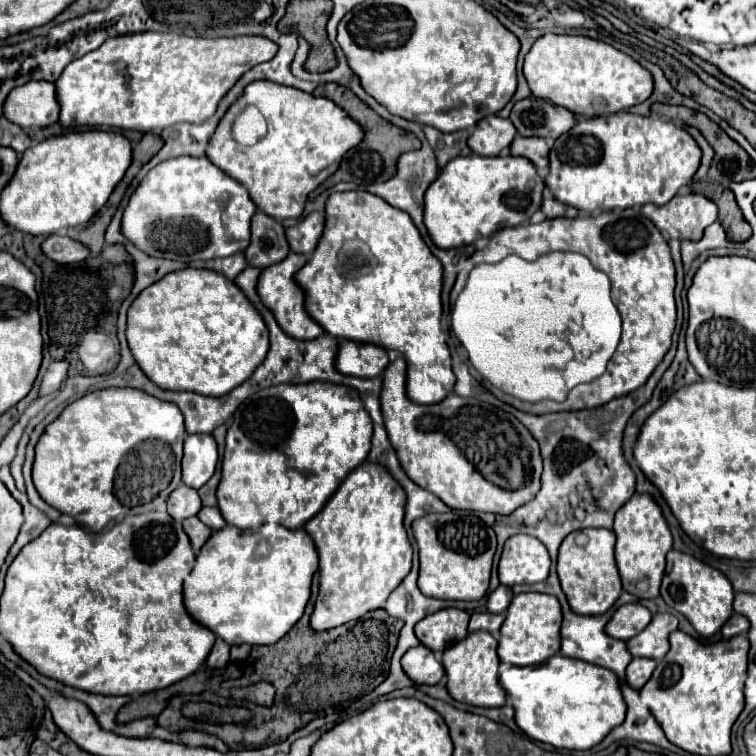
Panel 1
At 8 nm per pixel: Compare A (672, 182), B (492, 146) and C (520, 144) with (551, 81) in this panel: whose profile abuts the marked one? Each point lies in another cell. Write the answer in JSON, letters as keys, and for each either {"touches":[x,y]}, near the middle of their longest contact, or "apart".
{"A":{"touches":[614,113]},"B":"apart","C":"apart"}

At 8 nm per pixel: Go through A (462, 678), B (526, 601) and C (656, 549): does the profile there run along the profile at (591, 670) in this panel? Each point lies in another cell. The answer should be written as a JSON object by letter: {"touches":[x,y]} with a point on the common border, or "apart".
{"A":{"touches":[502,687]},"B":{"touches":[536,664]},"C":"apart"}

